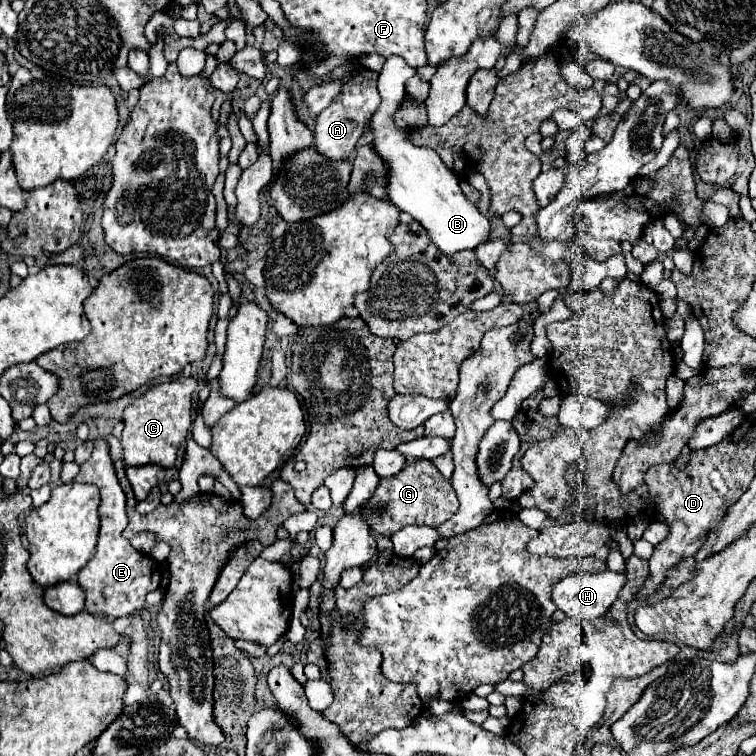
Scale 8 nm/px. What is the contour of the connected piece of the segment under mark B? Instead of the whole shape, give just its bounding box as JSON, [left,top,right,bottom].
[369,57,489,255]

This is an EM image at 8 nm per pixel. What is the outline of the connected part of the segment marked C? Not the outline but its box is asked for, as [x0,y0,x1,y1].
[121,375,199,469]

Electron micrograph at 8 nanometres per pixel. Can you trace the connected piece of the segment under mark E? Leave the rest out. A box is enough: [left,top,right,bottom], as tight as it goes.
[75,439,161,619]

